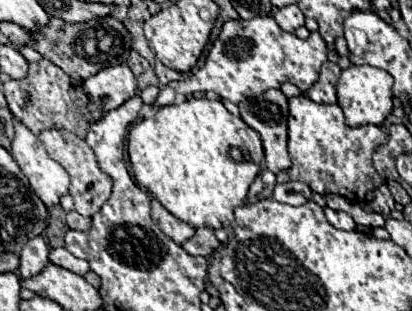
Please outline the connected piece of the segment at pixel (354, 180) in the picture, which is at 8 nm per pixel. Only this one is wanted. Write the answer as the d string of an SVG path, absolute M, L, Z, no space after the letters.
M306 96L290 98L288 114L288 154L292 166L284 172L284 182L306 182L312 192L322 196L340 194L352 202L362 204L366 192L378 188L386 180L372 164L374 150L384 144L386 134L380 126L348 126L338 104L316 104Z

